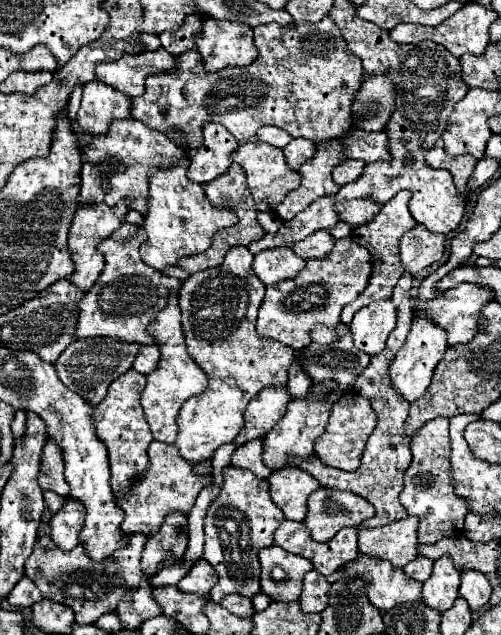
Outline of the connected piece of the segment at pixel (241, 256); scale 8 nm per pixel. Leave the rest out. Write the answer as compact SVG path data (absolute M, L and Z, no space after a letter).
M232 247L222 265L214 269L206 269L202 273L190 275L182 283L180 293L180 309L182 309L182 331L186 335L186 345L192 355L192 359L206 371L210 379L210 387L192 399L188 399L178 415L178 439L176 445L180 449L180 455L190 459L190 463L202 463L210 461L212 453L224 445L232 443L234 437L244 427L244 409L246 405L258 395L264 387L284 387L288 379L288 369L294 361L294 349L274 341L264 339L256 331L256 315L264 299L264 285L252 271L252 259L254 255L246 247Z

